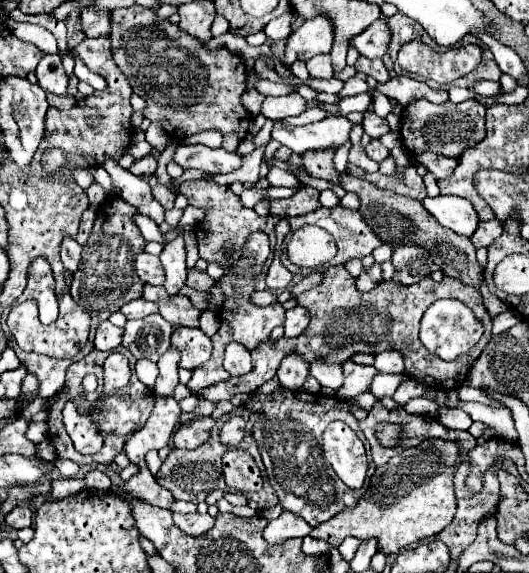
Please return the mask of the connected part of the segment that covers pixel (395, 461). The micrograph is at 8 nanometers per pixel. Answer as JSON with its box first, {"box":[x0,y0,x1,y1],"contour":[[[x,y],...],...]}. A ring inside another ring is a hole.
{"box":[311,439,459,555],"contour":[[[425,439],[417,447],[405,449],[401,455],[395,455],[385,465],[378,467],[370,479],[367,495],[359,499],[355,507],[343,509],[333,519],[313,527],[311,537],[325,539],[333,547],[337,547],[349,535],[357,539],[379,539],[379,551],[385,555],[399,553],[399,549],[407,545],[433,537],[451,525],[455,517],[457,497],[453,473],[457,471],[459,463],[459,441]]]}

